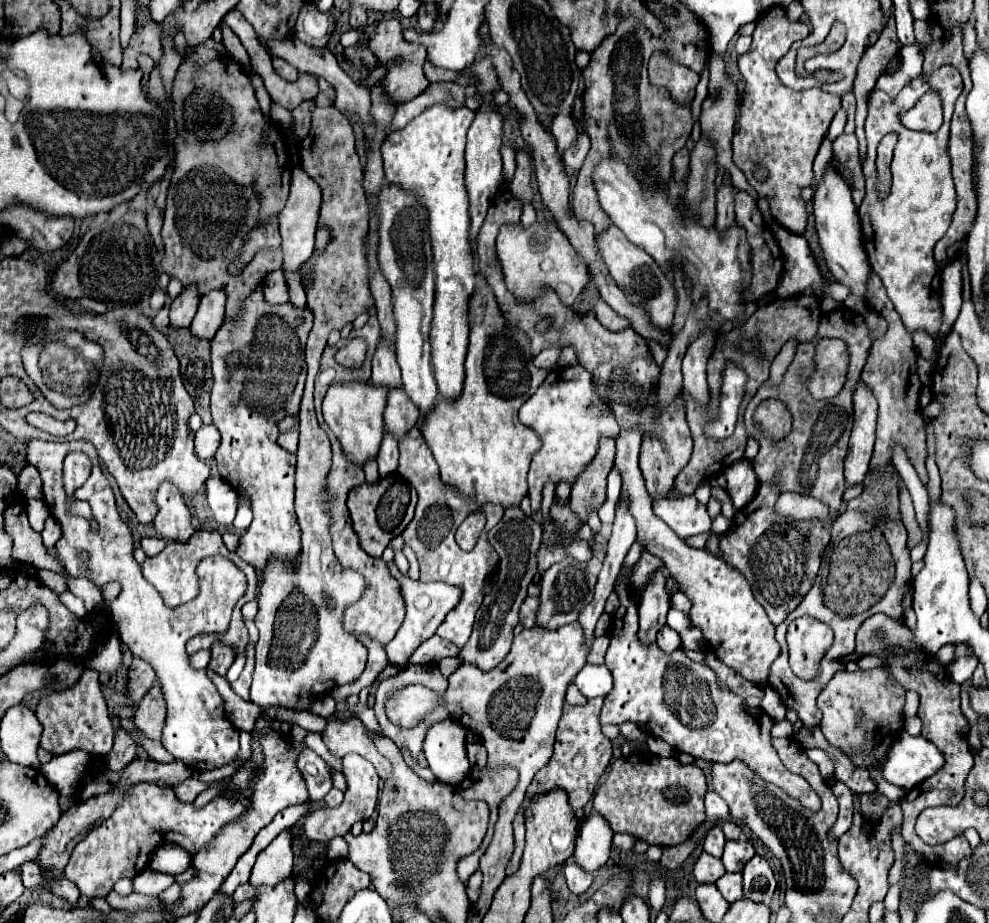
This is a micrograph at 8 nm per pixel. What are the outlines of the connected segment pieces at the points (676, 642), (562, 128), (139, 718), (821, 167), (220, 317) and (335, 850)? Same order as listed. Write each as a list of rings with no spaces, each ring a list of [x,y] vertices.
[[[666,625],[664,629],[658,631],[656,643],[658,643],[658,647],[660,647],[664,653],[672,653],[672,651],[676,651],[676,649],[682,645],[682,639],[680,639],[680,635],[678,635],[674,629],[670,629],[670,627]]]
[[[560,113],[554,115],[554,119],[550,123],[550,129],[552,129],[552,133],[554,133],[556,141],[558,141],[560,153],[564,149],[568,149],[572,145],[572,141],[578,137],[578,131],[576,131],[574,121],[572,121],[570,115],[560,115]]]
[[[154,683],[152,689],[138,703],[134,713],[134,725],[150,739],[160,739],[162,721],[166,719],[166,703],[162,701],[162,693]]]
[[[824,139],[820,149],[817,153],[817,156],[814,160],[813,171],[814,171],[814,181],[811,185],[812,189],[816,191],[816,187],[818,183],[821,181],[826,167],[828,166],[829,161],[832,159],[833,151],[832,151],[832,142],[828,141],[828,139]]]
[[[218,291],[202,297],[198,305],[198,313],[190,325],[190,331],[196,339],[208,339],[208,341],[214,339],[216,331],[224,323],[224,303],[226,303],[226,295]]]
[[[334,837],[330,843],[328,843],[328,851],[326,851],[326,857],[328,859],[342,859],[342,857],[348,857],[348,845],[342,837]]]

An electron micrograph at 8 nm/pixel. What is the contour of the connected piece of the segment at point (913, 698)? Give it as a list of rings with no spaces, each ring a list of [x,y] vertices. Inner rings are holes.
[[[908,691],[906,693],[906,707],[904,707],[904,717],[914,717],[918,711],[918,693],[916,691]]]

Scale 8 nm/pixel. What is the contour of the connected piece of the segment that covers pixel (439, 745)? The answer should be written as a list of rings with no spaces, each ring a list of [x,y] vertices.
[[[446,717],[434,723],[424,739],[424,757],[438,781],[460,785],[470,771],[466,757],[466,729]]]

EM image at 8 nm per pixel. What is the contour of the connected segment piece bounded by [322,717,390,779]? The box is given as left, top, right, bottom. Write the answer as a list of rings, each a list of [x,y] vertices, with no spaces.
[[[352,717],[348,721],[328,719],[328,727],[324,729],[322,739],[324,739],[324,743],[328,745],[328,749],[334,757],[358,753],[374,765],[374,769],[382,779],[388,777],[390,763],[386,761],[386,757],[382,757],[376,751],[374,743],[370,741],[370,737],[366,733],[366,727],[362,725],[362,721],[358,717]]]

